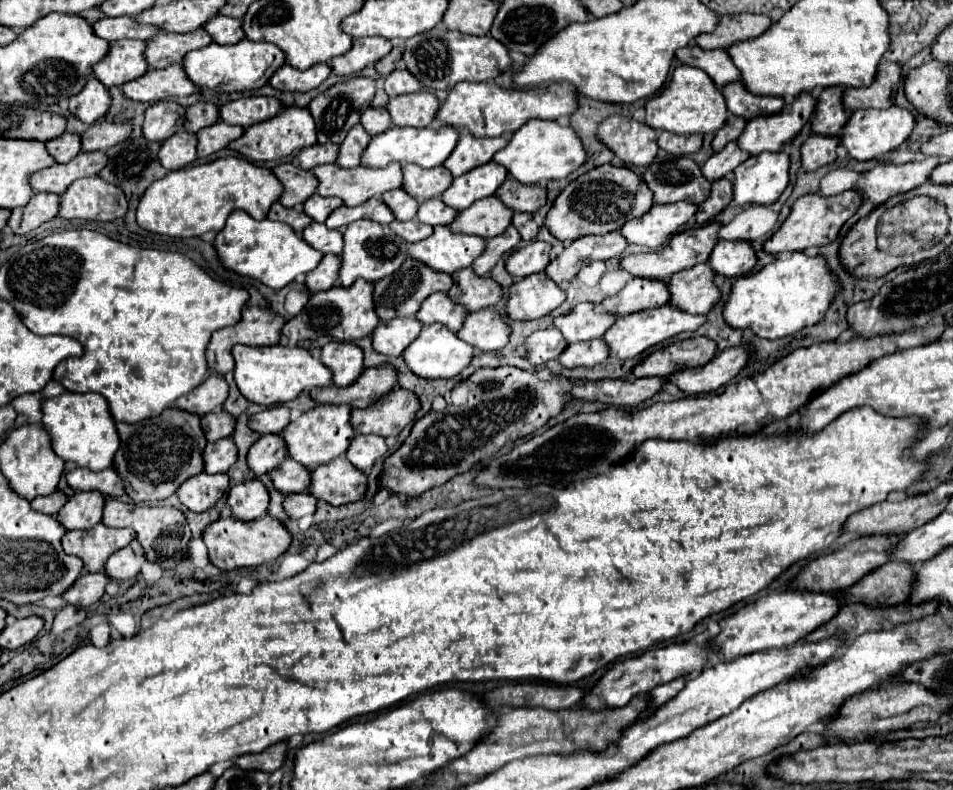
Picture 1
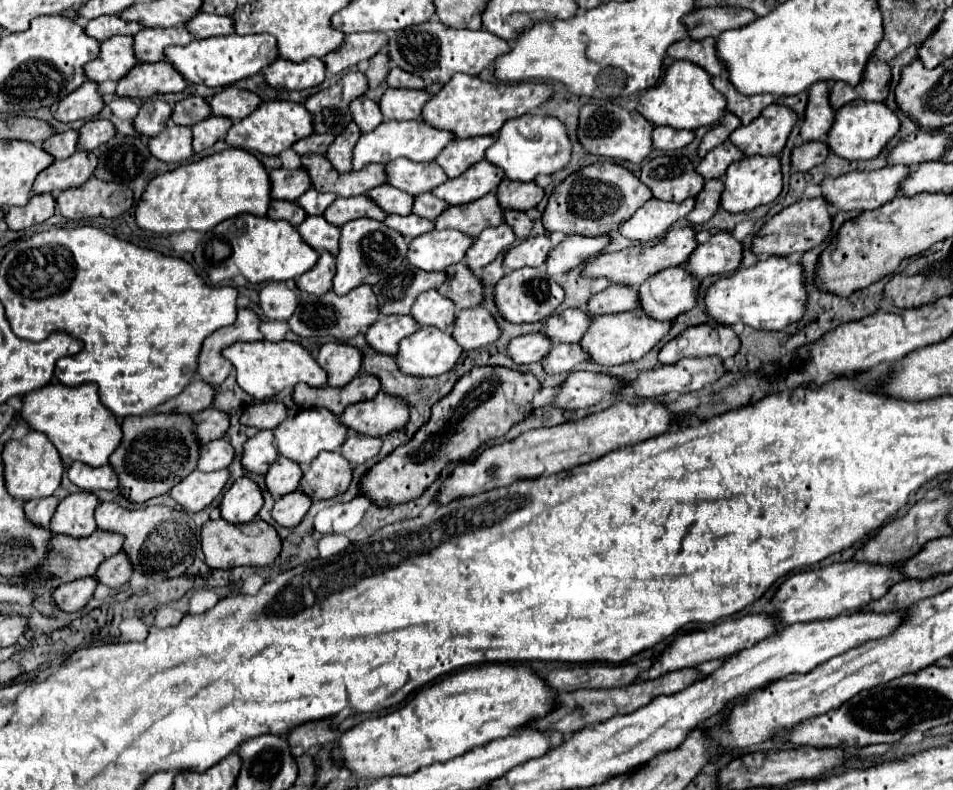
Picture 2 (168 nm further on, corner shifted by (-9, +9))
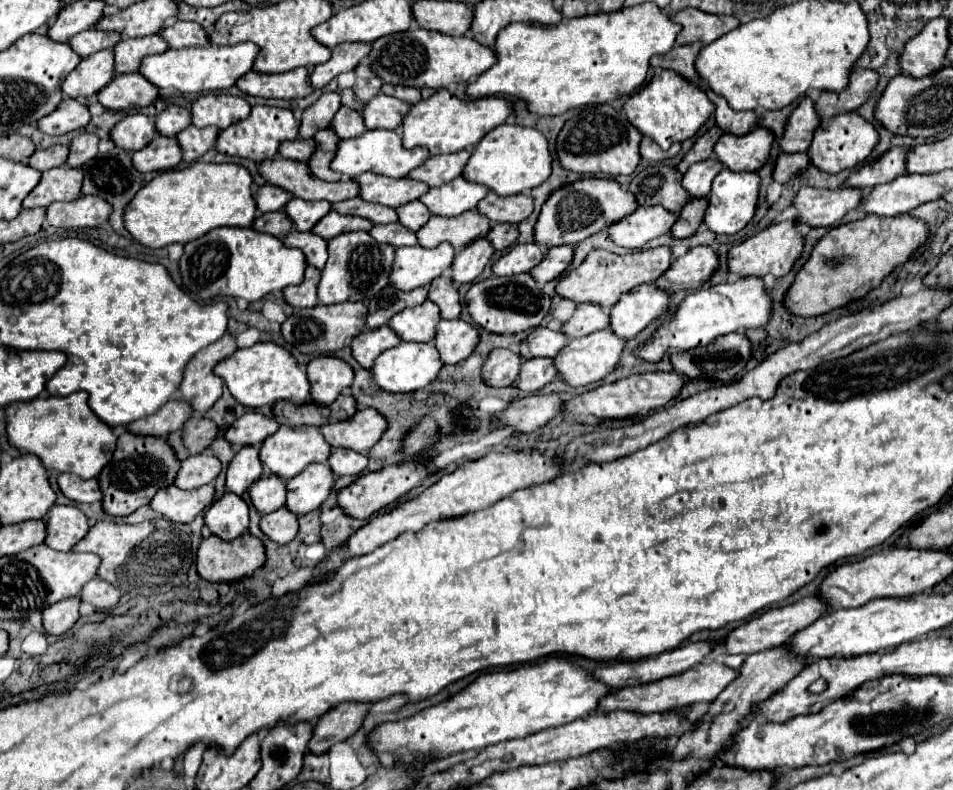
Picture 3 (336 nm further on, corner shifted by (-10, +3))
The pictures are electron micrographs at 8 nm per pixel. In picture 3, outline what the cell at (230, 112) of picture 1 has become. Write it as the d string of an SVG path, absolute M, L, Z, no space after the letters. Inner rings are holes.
M206 93L192 101L190 107L192 125L226 129L228 125L242 121L250 115L250 105L244 97L226 95L226 93Z

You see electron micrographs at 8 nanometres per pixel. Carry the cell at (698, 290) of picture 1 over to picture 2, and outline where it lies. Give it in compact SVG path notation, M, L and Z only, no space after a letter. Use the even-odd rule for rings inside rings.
M669 267L639 287L641 309L653 319L675 319L697 305L701 281L685 267Z

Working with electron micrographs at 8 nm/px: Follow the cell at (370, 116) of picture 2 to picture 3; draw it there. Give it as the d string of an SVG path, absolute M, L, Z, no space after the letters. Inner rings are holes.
M340 107L336 117L332 119L330 129L340 137L340 139L350 139L350 137L358 137L366 131L366 125L360 117L358 111L348 109L348 107Z

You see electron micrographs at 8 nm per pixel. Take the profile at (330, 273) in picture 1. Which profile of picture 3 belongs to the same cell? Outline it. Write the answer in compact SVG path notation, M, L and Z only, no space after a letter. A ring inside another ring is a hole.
M306 267L304 281L300 285L290 285L288 289L284 289L284 301L296 309L314 307L318 303L316 297L318 281L320 281L320 271L314 267Z

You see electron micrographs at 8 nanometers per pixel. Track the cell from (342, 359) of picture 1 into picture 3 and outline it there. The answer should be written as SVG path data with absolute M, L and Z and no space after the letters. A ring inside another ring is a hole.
M332 355L314 357L308 367L306 375L310 381L310 397L320 405L330 405L336 397L352 385L354 371L352 367Z

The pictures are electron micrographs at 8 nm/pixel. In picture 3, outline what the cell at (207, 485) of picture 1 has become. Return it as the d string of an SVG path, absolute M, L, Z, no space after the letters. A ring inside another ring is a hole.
M168 485L152 497L150 507L172 523L190 523L198 513L212 505L212 495L212 485L204 485L192 491Z

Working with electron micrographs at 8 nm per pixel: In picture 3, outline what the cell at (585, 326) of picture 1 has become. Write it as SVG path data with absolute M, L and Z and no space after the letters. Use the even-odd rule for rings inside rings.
M536 327L526 339L520 341L518 353L524 359L534 359L534 357L554 357L564 345L566 337L560 331L550 331L546 327Z

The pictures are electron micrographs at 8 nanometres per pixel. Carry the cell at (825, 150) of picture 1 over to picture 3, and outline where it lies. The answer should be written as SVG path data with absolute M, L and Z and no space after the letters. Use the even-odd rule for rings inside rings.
M792 153L792 155L778 155L776 165L774 165L774 181L778 183L786 183L790 181L796 173L802 173L806 167L810 165L810 157L806 157L806 153Z

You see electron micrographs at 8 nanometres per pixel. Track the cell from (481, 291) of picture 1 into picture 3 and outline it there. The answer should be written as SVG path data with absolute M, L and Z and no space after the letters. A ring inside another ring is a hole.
M442 275L432 281L432 285L428 287L428 301L440 307L442 319L456 319L462 311L462 305L458 303L458 291L448 275Z

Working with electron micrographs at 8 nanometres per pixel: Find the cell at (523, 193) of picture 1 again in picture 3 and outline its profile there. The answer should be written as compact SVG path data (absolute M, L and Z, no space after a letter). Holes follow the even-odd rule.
M488 193L478 205L476 211L490 221L496 223L512 223L518 225L524 221L534 209L534 201L528 195L518 193L516 197L496 197L494 193Z

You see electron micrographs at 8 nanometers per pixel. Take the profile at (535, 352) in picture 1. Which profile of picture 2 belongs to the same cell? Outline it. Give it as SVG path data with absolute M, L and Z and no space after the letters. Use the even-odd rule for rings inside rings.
M537 331L537 333L527 333L523 337L511 339L507 351L515 363L529 365L533 361L541 361L551 347L553 343L547 343L547 335L543 335L543 331Z

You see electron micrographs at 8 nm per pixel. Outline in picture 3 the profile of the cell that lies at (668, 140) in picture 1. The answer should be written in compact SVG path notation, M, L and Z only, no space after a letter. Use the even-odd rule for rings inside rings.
M644 137L644 139L640 141L640 157L646 159L646 161L652 161L652 163L660 163L660 161L664 161L664 159L670 159L670 157L678 155L678 151L680 151L680 143L672 145L668 151L662 151L660 145L656 145L656 143L654 143L652 139L648 139L648 137Z

